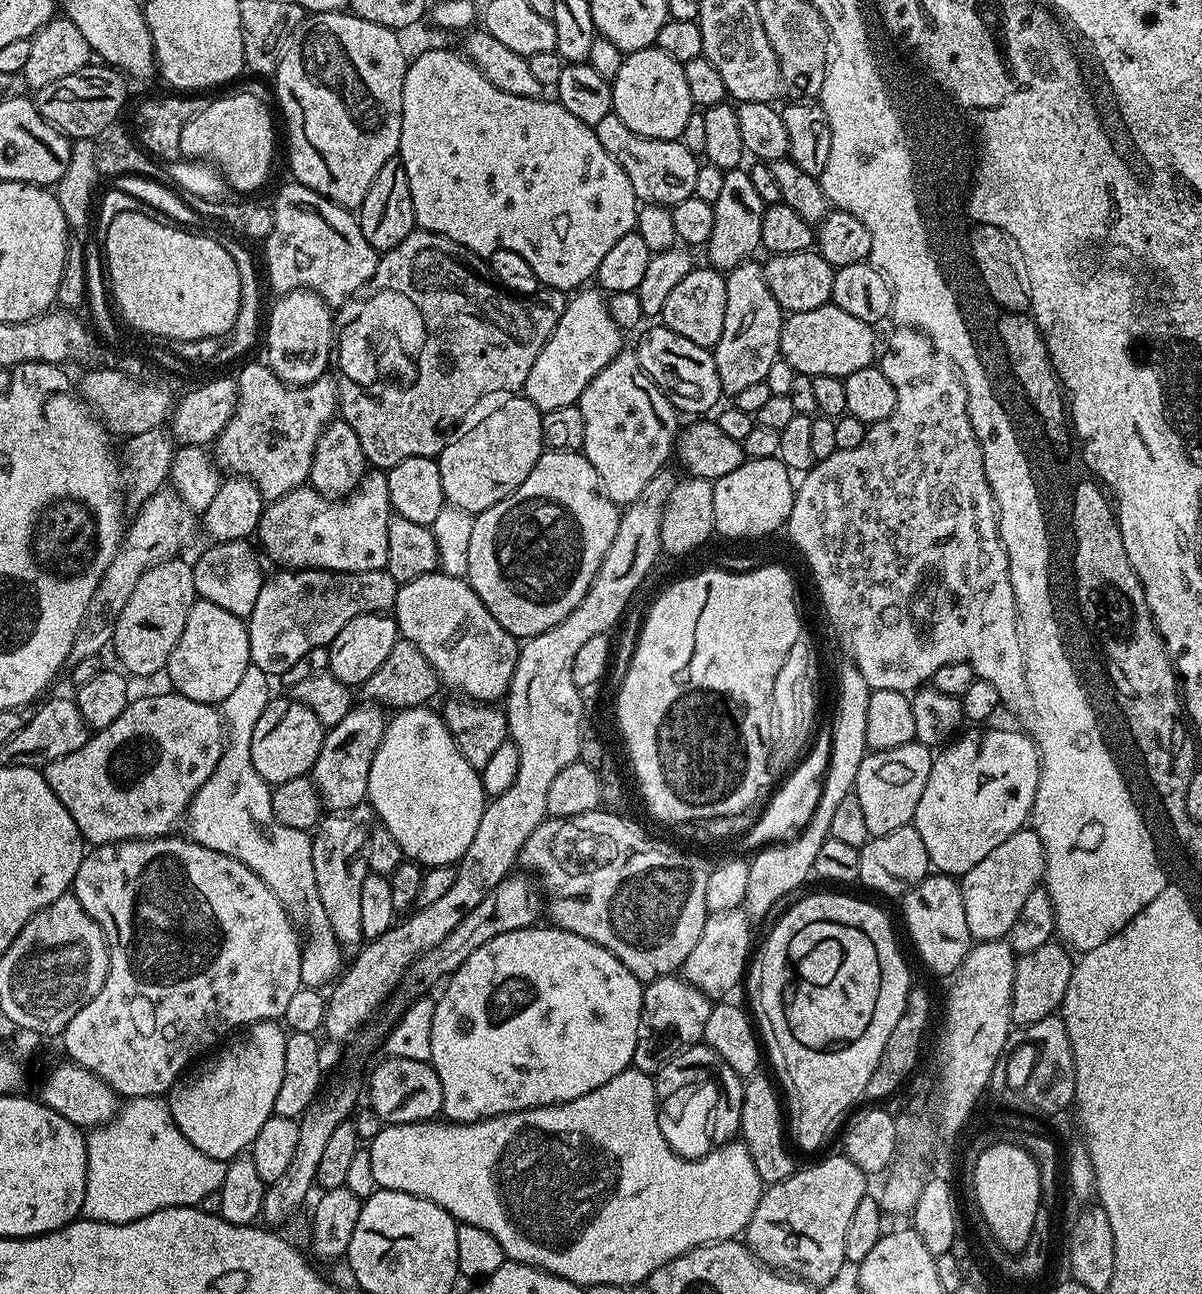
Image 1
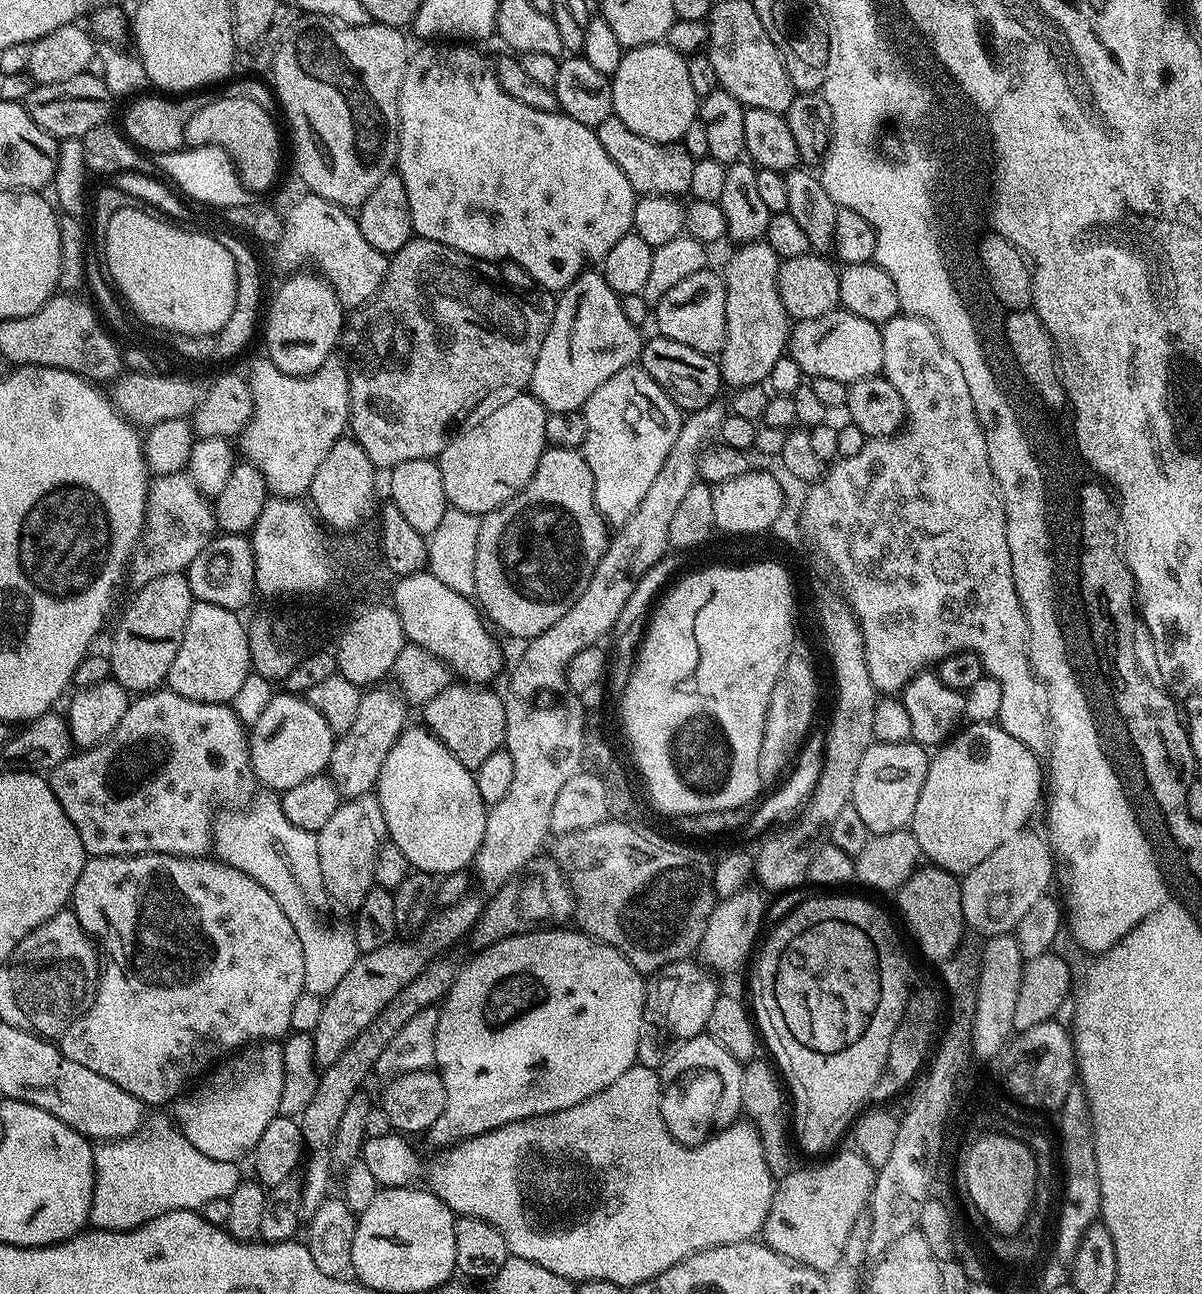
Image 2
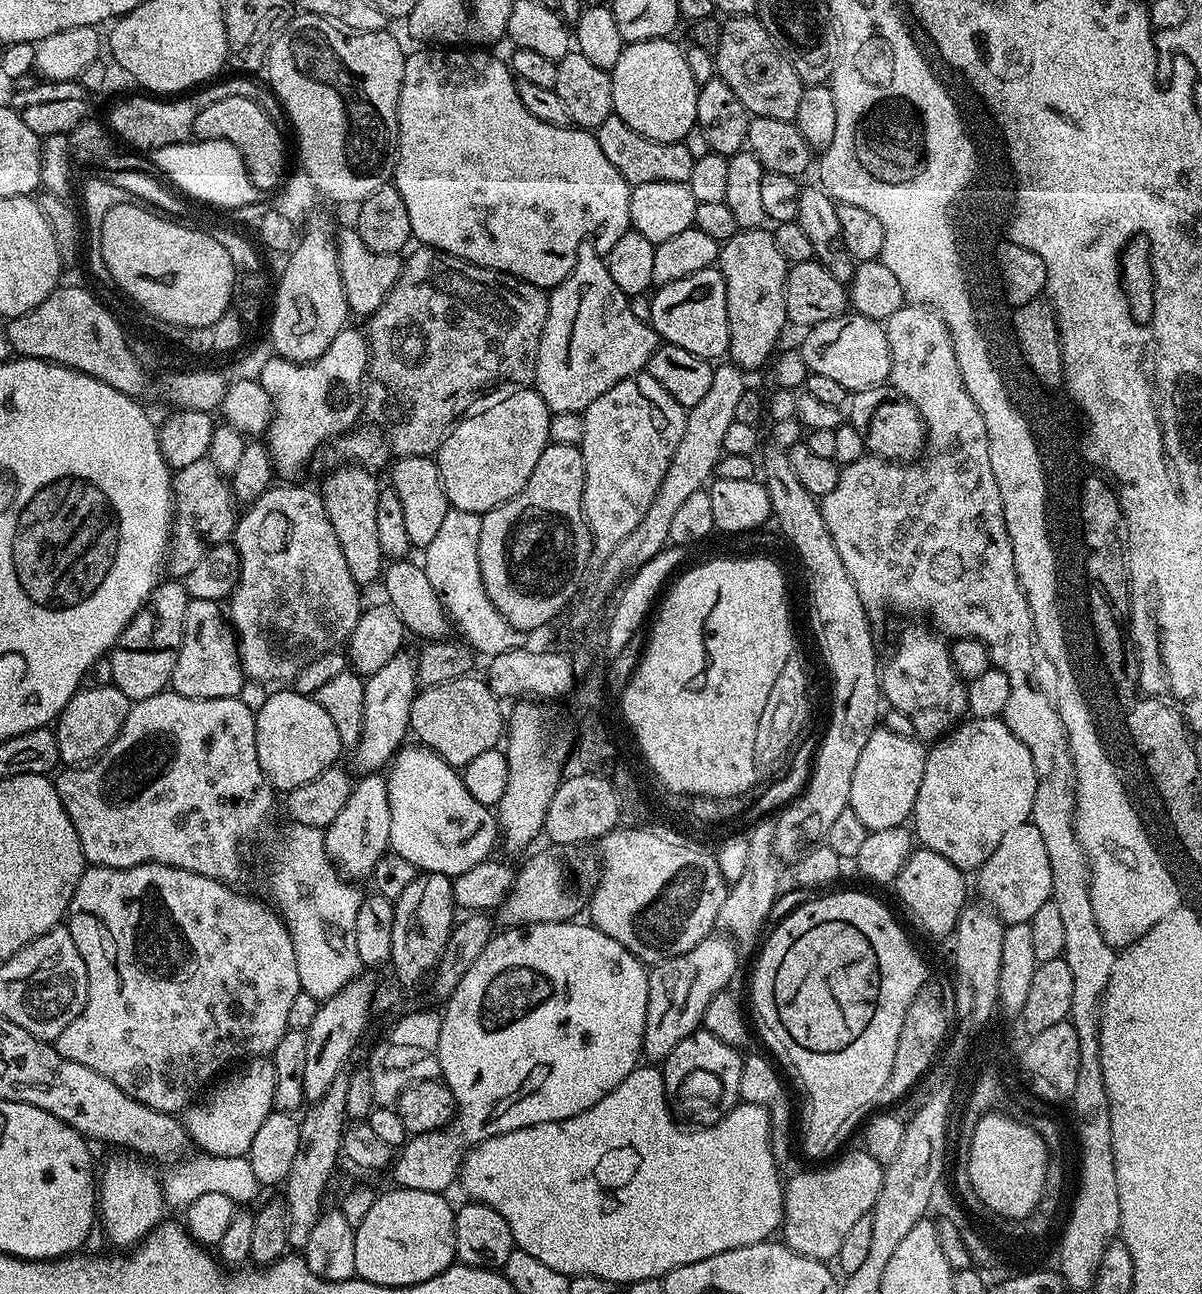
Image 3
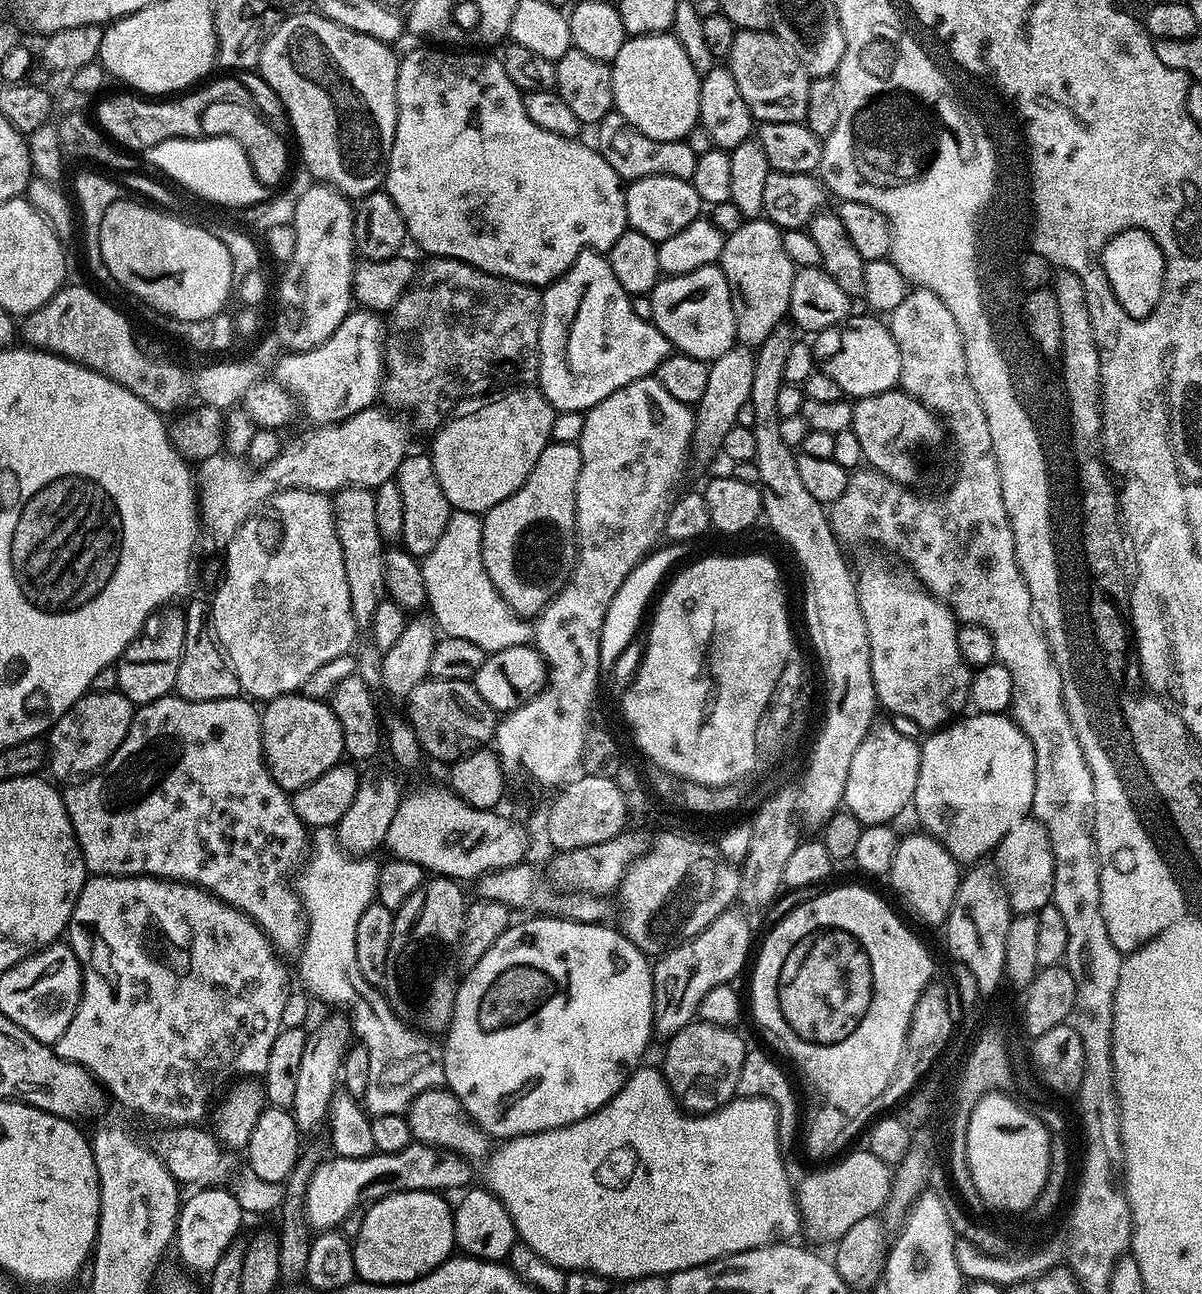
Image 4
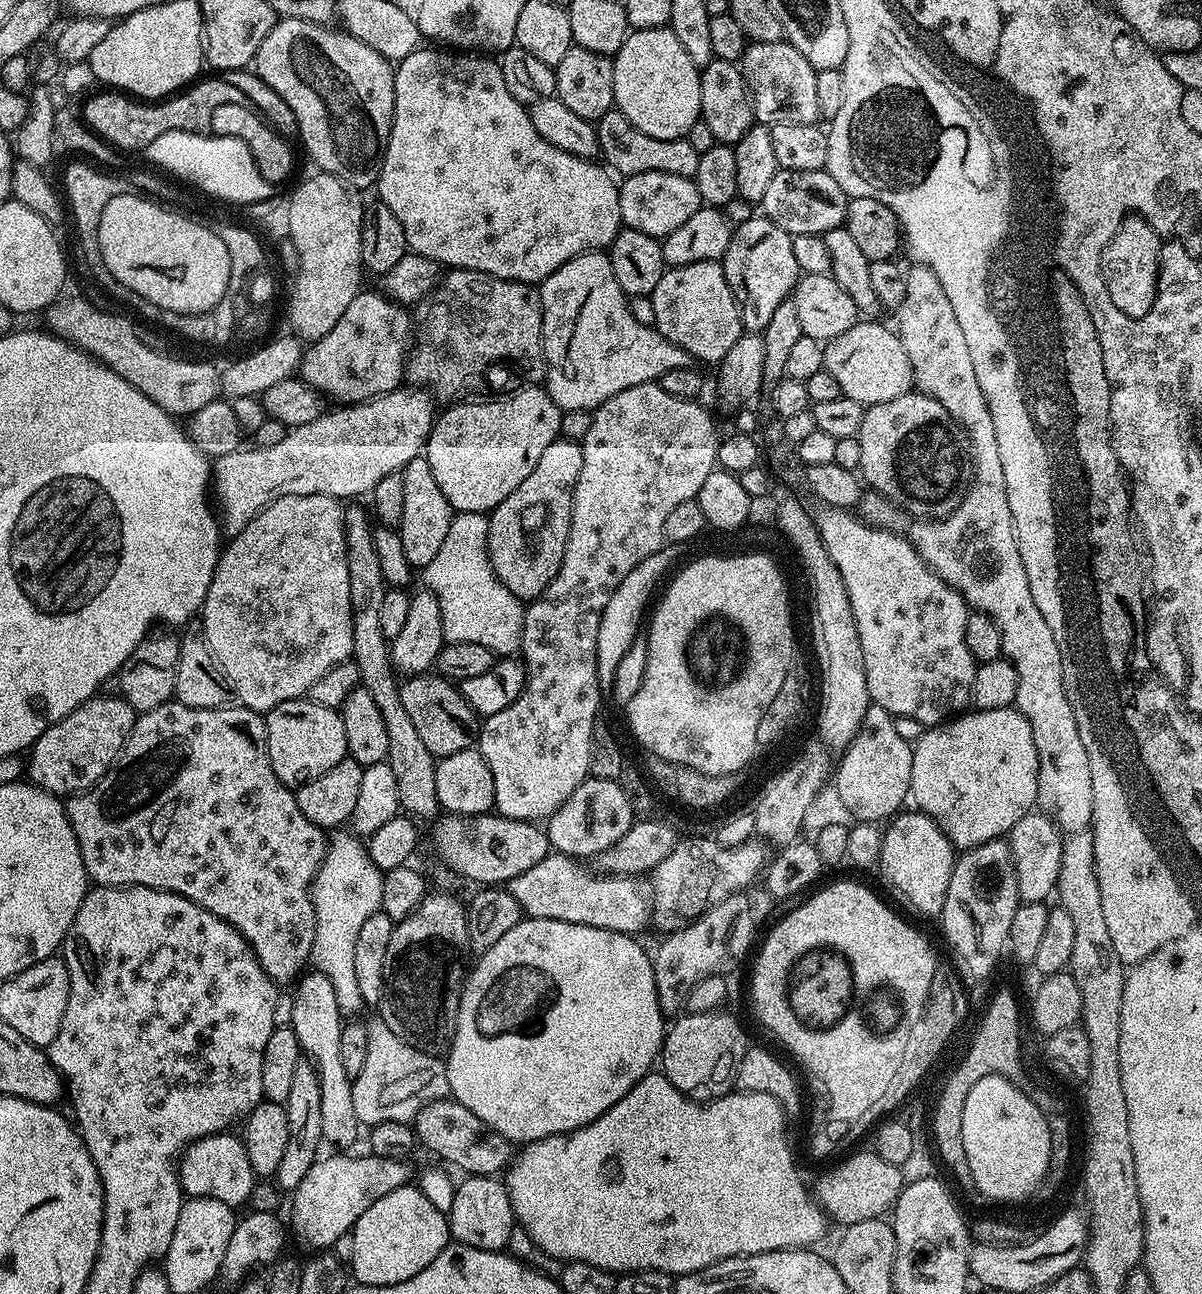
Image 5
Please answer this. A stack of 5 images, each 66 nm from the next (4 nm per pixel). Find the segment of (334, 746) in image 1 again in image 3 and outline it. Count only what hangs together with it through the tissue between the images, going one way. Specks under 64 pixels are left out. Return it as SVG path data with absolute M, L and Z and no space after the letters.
M402 650L394 658L390 658L390 662L382 666L382 670L364 680L362 734L354 749L356 764L361 768L361 773L379 773L400 751L405 743L404 735L407 737L410 732L410 706L417 691L416 658L408 650Z

